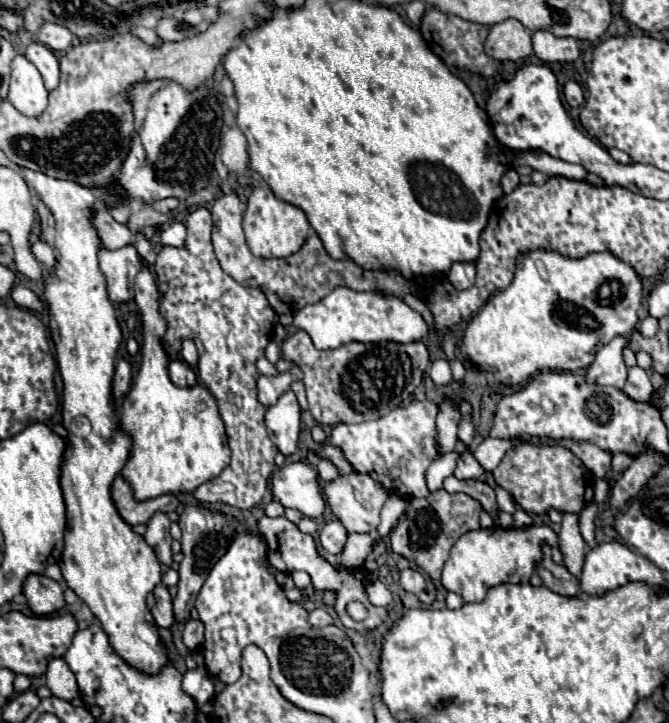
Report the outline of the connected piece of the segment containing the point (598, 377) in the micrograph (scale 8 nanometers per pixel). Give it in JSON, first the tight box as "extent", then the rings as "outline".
{"extent":[585,337,627,389],"outline":[[[615,337],[609,345],[601,347],[595,353],[595,361],[585,371],[585,381],[597,385],[613,385],[621,389],[627,381],[627,367],[623,363],[623,347],[627,345],[625,337]]]}

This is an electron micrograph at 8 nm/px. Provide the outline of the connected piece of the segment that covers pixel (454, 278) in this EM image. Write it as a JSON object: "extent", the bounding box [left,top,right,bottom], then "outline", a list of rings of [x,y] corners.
{"extent":[449,263,469,289],"outline":[[[455,263],[449,271],[449,281],[457,289],[469,289],[469,263]]]}

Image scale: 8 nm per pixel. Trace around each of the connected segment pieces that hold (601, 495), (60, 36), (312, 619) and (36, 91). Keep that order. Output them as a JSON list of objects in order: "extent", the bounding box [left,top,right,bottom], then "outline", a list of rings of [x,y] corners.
[{"extent":[595,479,611,503],"outline":[[[601,479],[595,483],[595,503],[605,503],[609,499],[609,487],[611,481],[609,479]]]},{"extent":[37,23,73,51],"outline":[[[45,23],[37,31],[37,41],[51,47],[53,51],[67,51],[73,45],[73,33],[63,25]]]},{"extent":[309,607,333,627],"outline":[[[317,607],[317,609],[313,609],[313,611],[309,613],[309,623],[311,623],[313,627],[323,627],[323,623],[333,623],[333,619],[331,619],[331,615],[327,613],[325,607]]]},{"extent":[9,55,47,117],"outline":[[[17,55],[11,61],[11,81],[9,81],[9,101],[23,115],[37,117],[47,107],[47,89],[43,85],[41,73],[37,67],[25,59],[25,55]]]}]

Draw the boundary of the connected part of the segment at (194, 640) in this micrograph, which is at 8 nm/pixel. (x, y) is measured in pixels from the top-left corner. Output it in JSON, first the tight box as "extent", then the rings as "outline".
{"extent":[183,619,203,651],"outline":[[[189,619],[185,623],[185,631],[183,631],[183,643],[193,651],[203,643],[203,623],[201,621],[193,621]]]}

